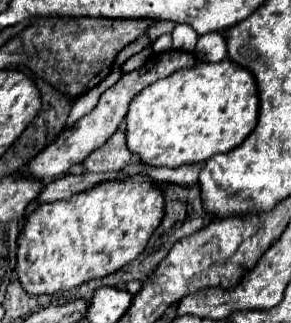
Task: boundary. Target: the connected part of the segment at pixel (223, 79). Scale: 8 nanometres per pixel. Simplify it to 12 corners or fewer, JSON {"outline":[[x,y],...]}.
{"outline":[[233,61],[179,69],[129,103],[127,149],[205,163],[257,125]]}

